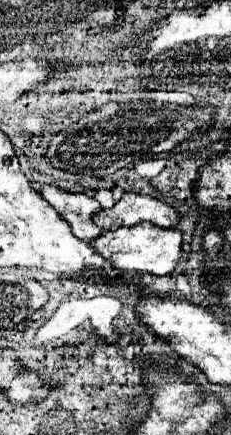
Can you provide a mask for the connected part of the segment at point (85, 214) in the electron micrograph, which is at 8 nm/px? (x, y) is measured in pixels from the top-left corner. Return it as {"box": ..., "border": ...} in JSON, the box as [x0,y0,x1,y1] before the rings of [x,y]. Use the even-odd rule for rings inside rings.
{"box":[38,184,102,242],"border":[[[40,184],[38,194],[42,194],[42,198],[62,214],[62,218],[70,224],[74,236],[90,242],[102,234],[102,228],[92,224],[92,214],[102,210],[92,196],[66,192],[56,184]]]}

